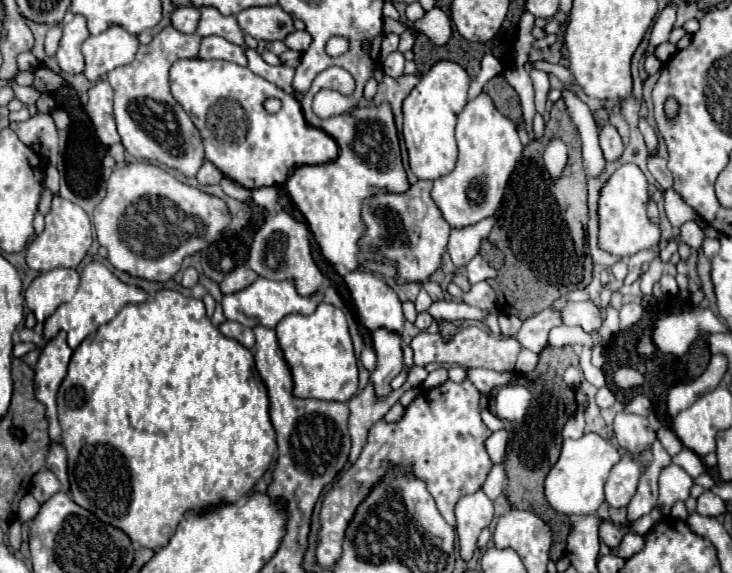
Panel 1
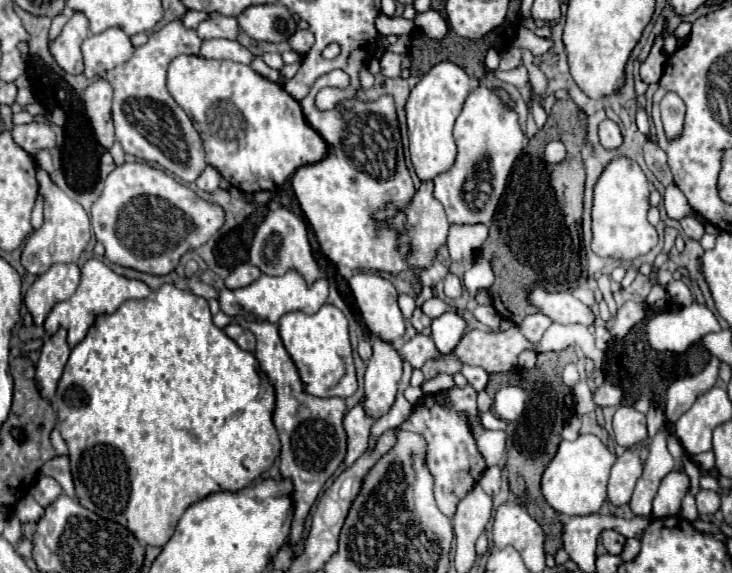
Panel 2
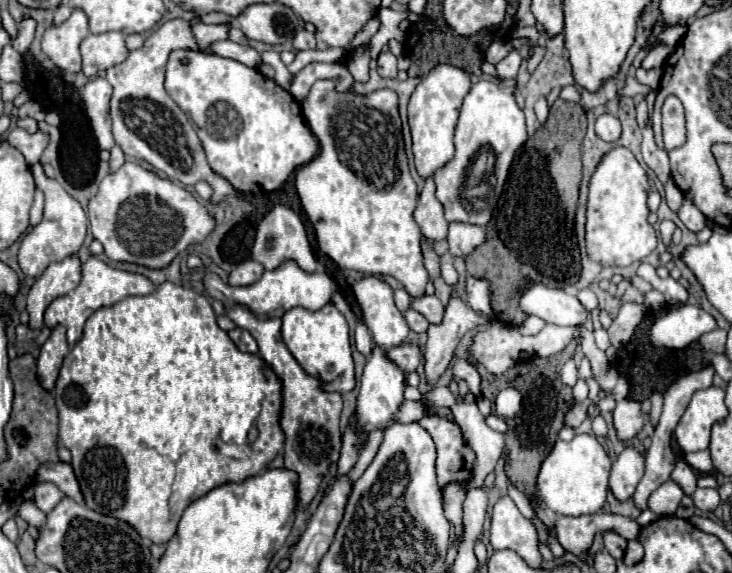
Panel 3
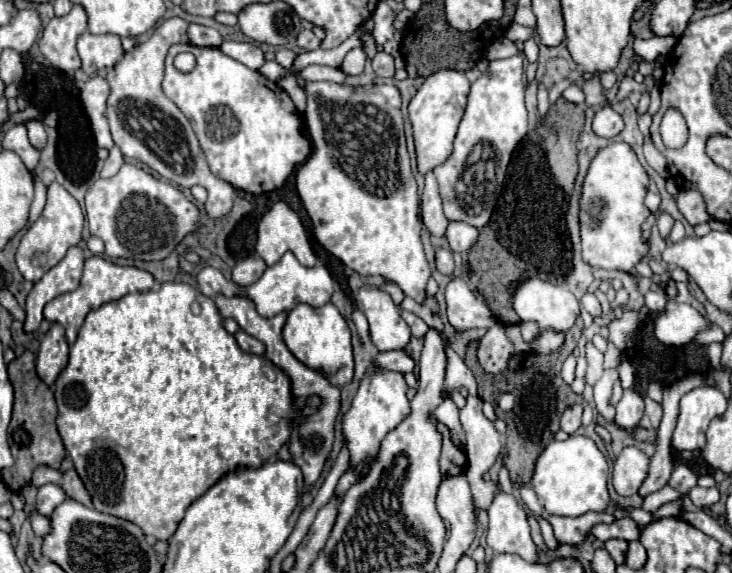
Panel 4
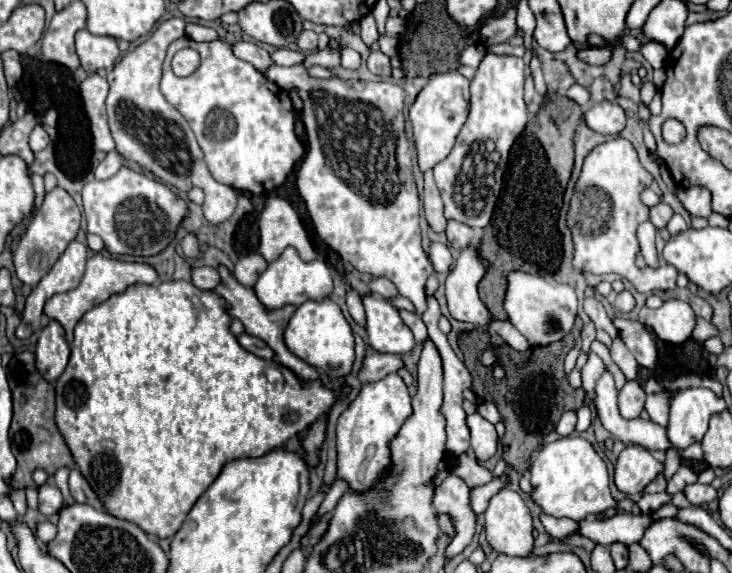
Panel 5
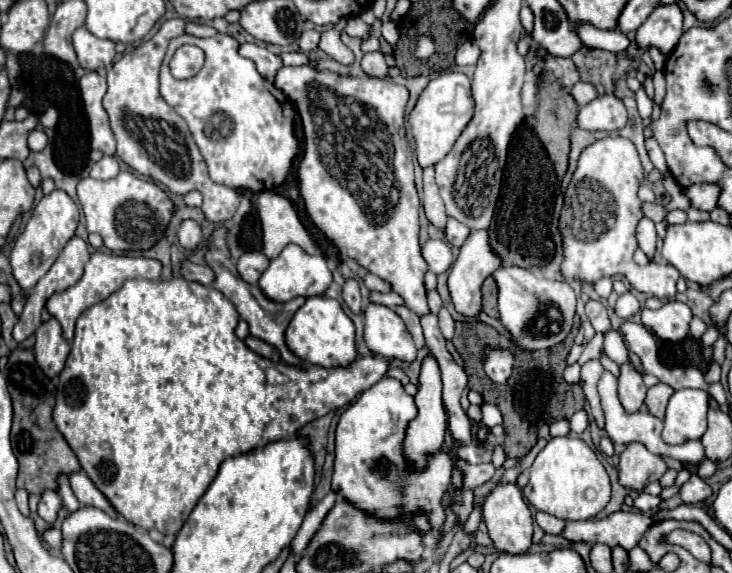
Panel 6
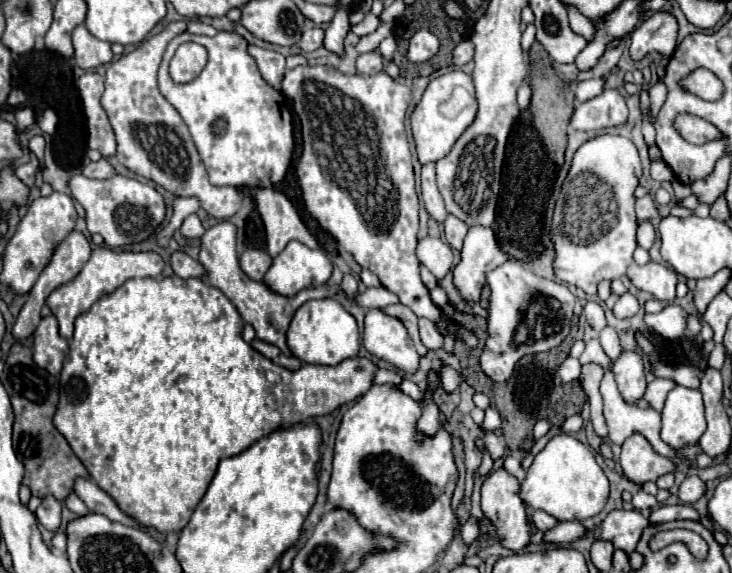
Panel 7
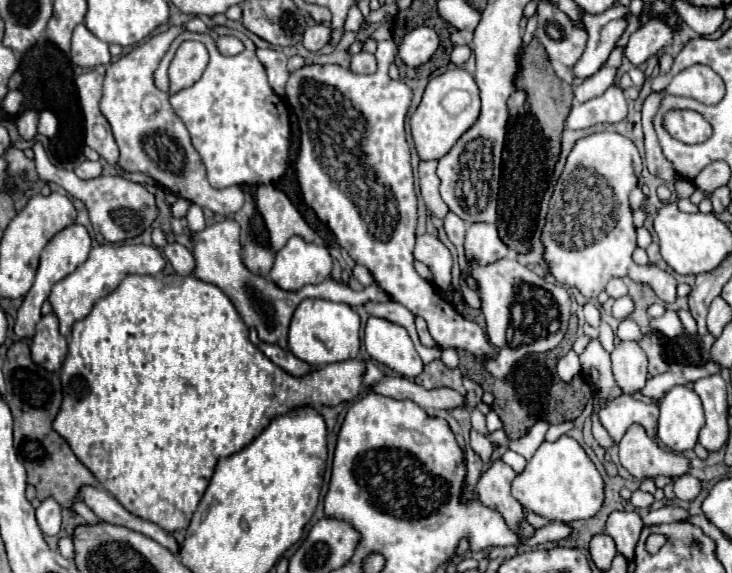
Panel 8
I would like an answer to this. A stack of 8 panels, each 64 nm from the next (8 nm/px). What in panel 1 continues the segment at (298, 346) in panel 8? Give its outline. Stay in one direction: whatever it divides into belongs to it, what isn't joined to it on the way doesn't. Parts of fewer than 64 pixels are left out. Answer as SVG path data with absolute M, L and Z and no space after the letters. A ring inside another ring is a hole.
M318 304L310 316L290 314L276 326L280 348L292 368L294 392L300 398L348 402L358 388L358 368L346 316L332 304Z

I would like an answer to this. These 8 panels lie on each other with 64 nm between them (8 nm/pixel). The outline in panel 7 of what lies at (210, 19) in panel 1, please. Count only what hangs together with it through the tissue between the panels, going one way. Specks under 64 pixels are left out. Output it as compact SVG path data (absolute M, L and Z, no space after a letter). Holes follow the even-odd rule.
M190 20L188 22L188 32L192 34L206 34L206 36L216 36L216 30L210 24L204 24L200 20Z

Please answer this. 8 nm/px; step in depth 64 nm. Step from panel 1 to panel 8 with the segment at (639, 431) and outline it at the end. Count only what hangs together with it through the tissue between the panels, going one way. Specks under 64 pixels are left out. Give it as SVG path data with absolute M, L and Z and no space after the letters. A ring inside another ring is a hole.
M622 340L610 352L614 380L626 394L640 392L646 384L646 354L634 340Z

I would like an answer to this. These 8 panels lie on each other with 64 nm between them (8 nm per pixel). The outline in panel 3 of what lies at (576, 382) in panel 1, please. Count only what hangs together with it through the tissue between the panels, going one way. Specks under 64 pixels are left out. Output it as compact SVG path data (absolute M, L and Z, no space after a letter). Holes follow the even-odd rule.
M568 360L568 362L562 366L560 376L562 376L562 382L564 382L564 384L574 386L576 380L578 380L578 376L576 376L576 362L574 362L574 360Z

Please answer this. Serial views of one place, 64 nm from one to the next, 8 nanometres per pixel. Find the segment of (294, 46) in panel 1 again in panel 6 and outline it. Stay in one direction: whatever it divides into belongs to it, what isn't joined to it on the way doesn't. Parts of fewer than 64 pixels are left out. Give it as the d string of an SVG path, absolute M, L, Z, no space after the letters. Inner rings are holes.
M304 30L298 46L300 46L302 52L312 52L312 50L318 48L318 42L320 42L320 32L318 30Z

